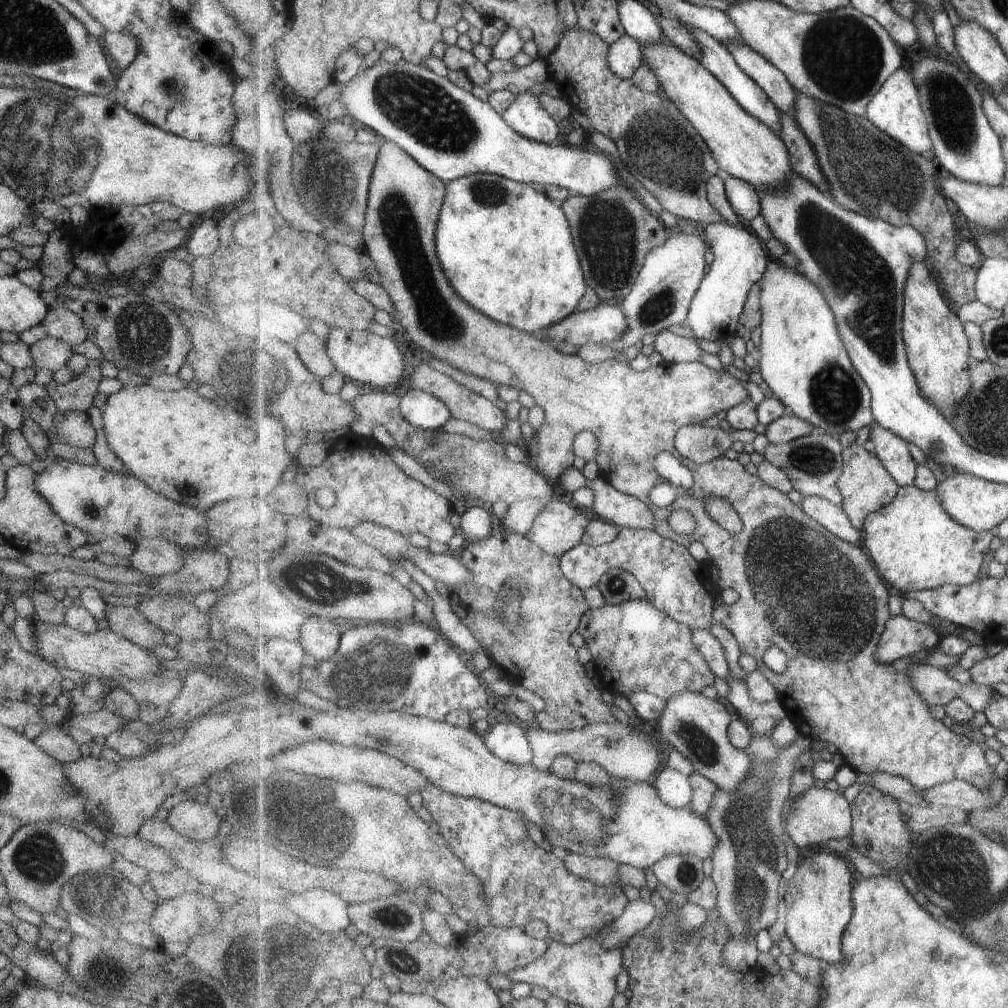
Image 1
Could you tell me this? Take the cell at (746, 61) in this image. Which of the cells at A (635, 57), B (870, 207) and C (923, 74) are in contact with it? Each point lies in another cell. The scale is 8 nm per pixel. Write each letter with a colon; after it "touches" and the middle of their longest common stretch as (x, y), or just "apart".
A: apart
B: touches (795, 105)
C: apart

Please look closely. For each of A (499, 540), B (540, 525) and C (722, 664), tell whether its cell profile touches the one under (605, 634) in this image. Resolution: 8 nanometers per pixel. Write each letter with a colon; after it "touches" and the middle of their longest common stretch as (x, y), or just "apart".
A: touches (581, 619)
B: apart
C: touches (703, 655)

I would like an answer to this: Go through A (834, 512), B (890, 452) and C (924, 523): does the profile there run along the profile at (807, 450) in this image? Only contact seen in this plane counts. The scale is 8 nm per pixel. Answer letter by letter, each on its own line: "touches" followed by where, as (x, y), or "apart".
A: touches (824, 498)
B: apart
C: apart

